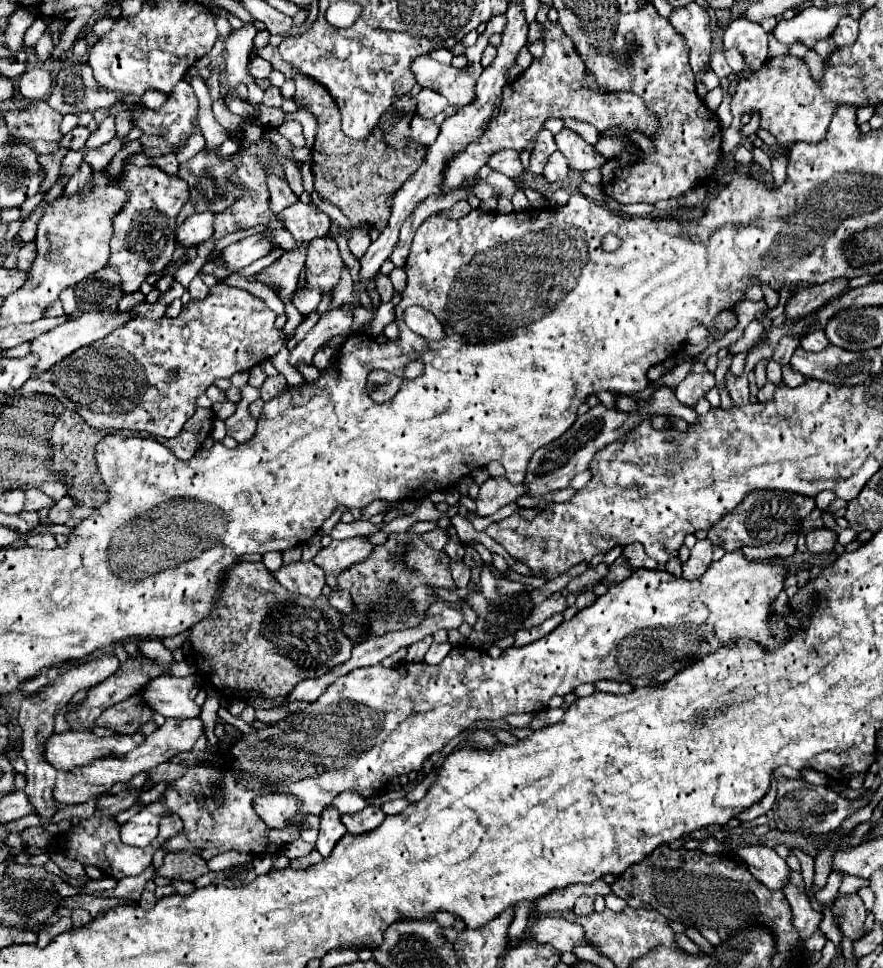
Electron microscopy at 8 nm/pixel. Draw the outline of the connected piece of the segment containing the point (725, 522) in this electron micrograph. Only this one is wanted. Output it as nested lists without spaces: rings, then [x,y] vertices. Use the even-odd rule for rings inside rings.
[[[759,490],[749,494],[735,510],[721,518],[709,530],[709,540],[713,546],[725,548],[725,552],[741,550],[747,560],[771,560],[771,558],[789,558],[795,552],[795,544],[801,532],[801,520],[809,516],[815,508],[813,498],[801,494],[783,494],[775,490]]]

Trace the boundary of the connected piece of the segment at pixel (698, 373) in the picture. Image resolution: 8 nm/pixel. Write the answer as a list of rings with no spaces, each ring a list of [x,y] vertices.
[[[697,360],[689,372],[689,376],[685,380],[679,382],[679,386],[675,388],[675,396],[681,404],[695,404],[699,398],[705,396],[705,392],[709,388],[715,386],[715,378],[713,374],[705,368],[705,362]]]

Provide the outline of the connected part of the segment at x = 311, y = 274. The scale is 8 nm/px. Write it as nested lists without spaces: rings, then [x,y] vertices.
[[[317,238],[311,242],[305,260],[305,290],[319,288],[321,294],[335,290],[343,270],[343,260],[339,256],[337,244],[331,238]]]

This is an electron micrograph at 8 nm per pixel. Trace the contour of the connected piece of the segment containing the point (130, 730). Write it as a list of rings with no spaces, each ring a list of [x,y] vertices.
[[[127,698],[111,708],[107,708],[97,720],[95,726],[113,730],[115,734],[135,734],[141,730],[141,724],[149,722],[153,716],[147,706],[139,706],[139,698]]]

